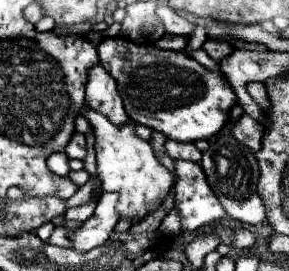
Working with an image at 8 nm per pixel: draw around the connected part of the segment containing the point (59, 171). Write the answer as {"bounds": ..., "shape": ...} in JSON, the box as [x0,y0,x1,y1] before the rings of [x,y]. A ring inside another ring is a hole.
{"bounds":[48,153,70,177],"shape":[[[54,153],[54,155],[50,155],[48,157],[48,169],[52,171],[52,173],[56,173],[56,175],[64,175],[64,177],[68,177],[68,173],[70,173],[70,169],[68,169],[68,157],[66,157],[66,153]]]}

